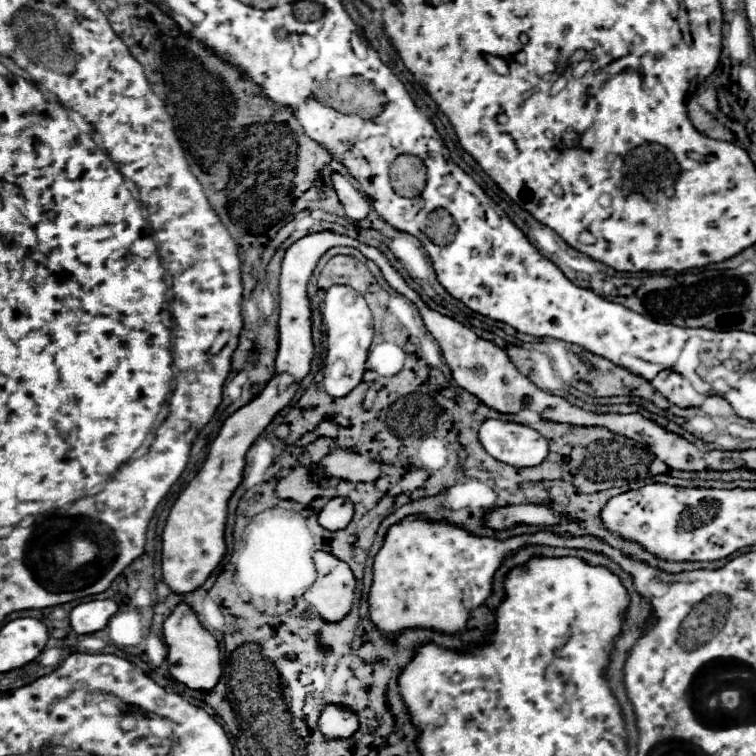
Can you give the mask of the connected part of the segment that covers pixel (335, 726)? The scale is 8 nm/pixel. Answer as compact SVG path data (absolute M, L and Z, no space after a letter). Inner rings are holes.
M328 709L320 715L320 731L330 739L350 739L352 733L358 729L358 721L352 711Z

